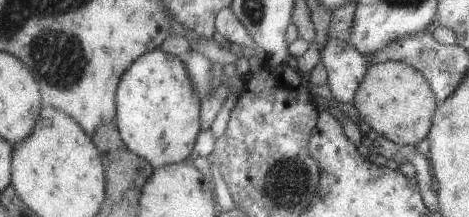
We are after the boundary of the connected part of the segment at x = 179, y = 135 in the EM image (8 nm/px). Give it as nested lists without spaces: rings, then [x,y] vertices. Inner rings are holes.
[[[155,49],[138,58],[121,76],[115,102],[117,114],[114,123],[119,129],[120,137],[131,152],[146,160],[154,170],[189,160],[201,132],[201,104],[182,57]]]

